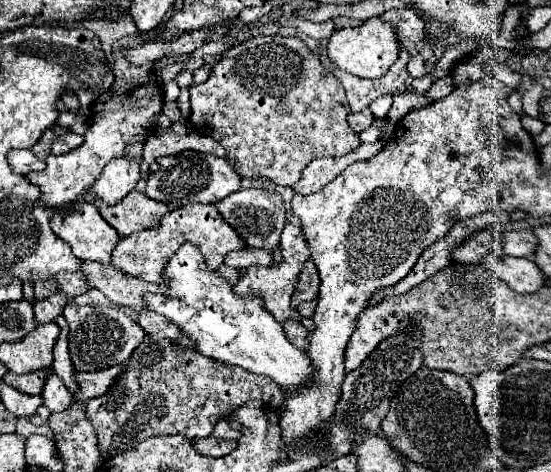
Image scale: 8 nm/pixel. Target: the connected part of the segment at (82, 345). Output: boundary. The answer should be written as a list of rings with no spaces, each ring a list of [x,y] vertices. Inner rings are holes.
[[[67,304],[63,316],[69,322],[69,354],[75,372],[97,372],[115,364],[125,364],[145,336],[131,316],[127,316],[125,310],[119,310],[117,306],[105,308]]]

